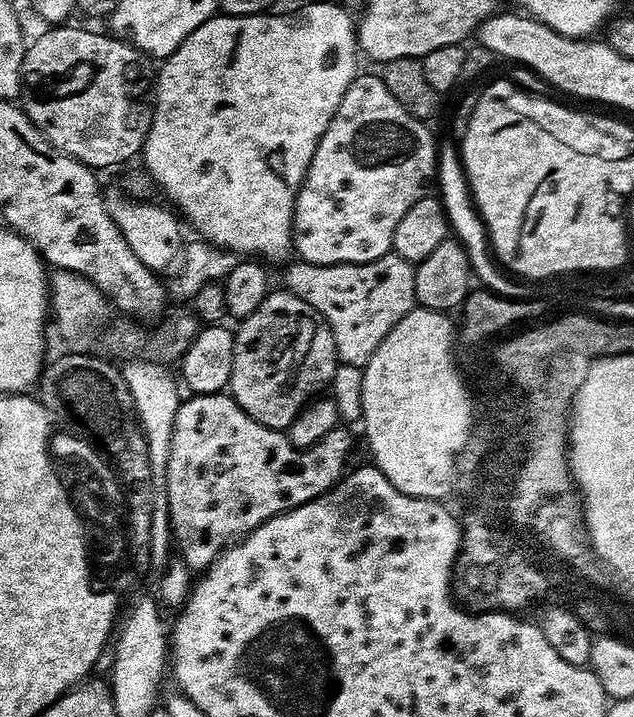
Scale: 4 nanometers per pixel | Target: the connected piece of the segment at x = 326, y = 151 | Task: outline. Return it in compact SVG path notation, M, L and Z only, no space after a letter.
M357 75L346 90L338 110L326 126L326 134L314 150L308 172L296 196L296 209L292 219L292 246L305 264L330 266L331 264L361 264L377 260L392 252L394 229L410 206L429 191L428 183L438 176L438 144L432 141L427 123L414 119L402 107L398 98L386 90L379 75Z

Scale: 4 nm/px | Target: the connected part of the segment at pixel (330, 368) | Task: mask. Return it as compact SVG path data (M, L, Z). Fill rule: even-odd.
M287 290L269 291L268 296L244 320L239 321L235 329L236 357L232 367L230 395L233 400L258 422L267 428L287 429L300 409L317 395L319 388L328 388L338 365L334 334L328 329L328 323L306 302L302 302Z

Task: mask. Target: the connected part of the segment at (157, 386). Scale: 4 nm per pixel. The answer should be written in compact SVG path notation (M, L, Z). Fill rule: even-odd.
M132 358L125 364L128 365L123 365L122 375L126 386L130 390L130 398L136 407L136 418L140 428L144 431L146 446L150 454L152 503L157 509L164 510L168 506L166 462L170 458L170 438L174 434L174 414L181 402L181 398L175 389L177 377L168 373L163 368L163 366L165 367L163 363L152 358Z

